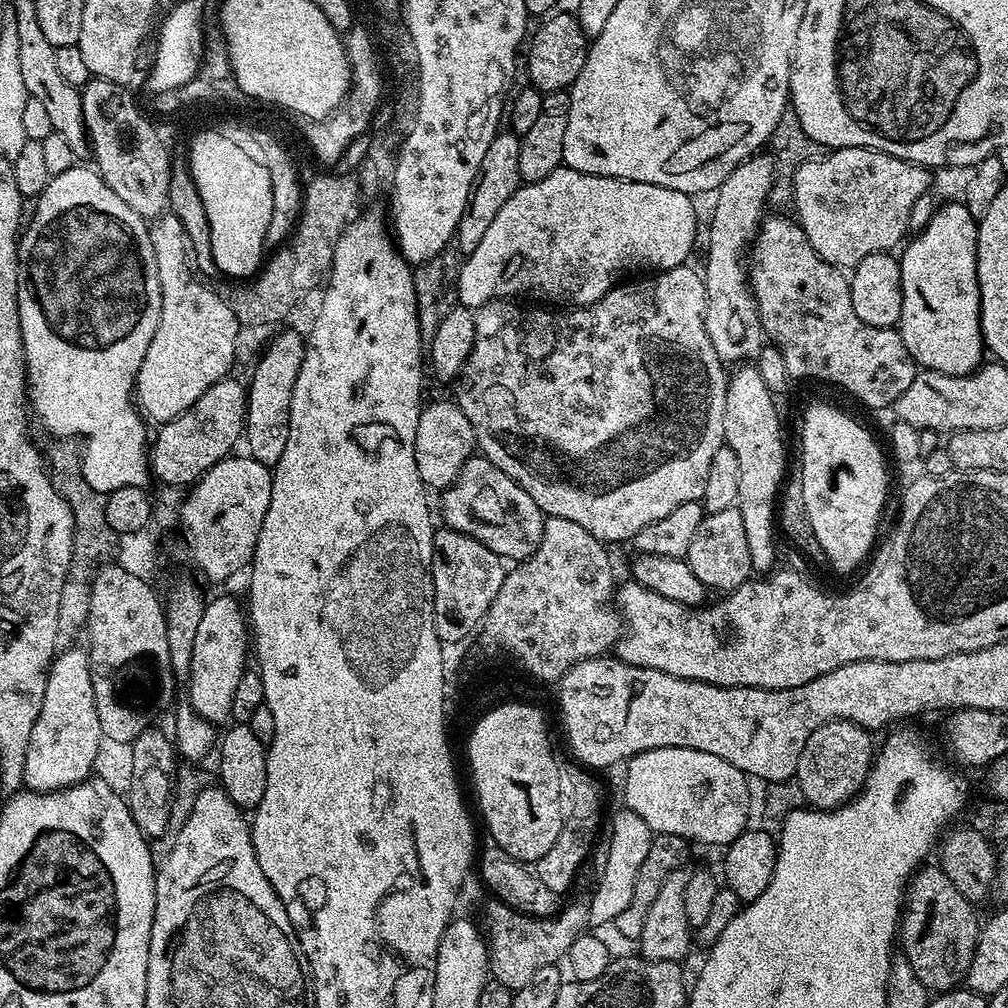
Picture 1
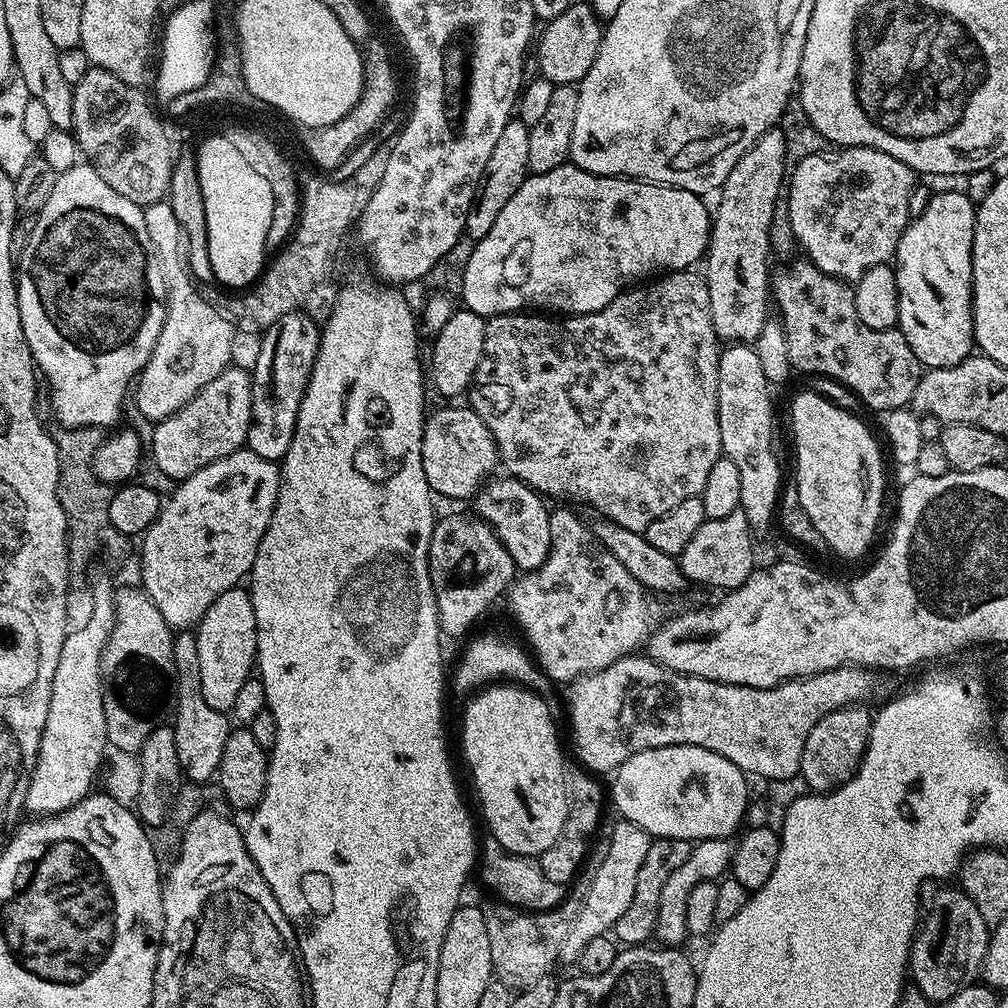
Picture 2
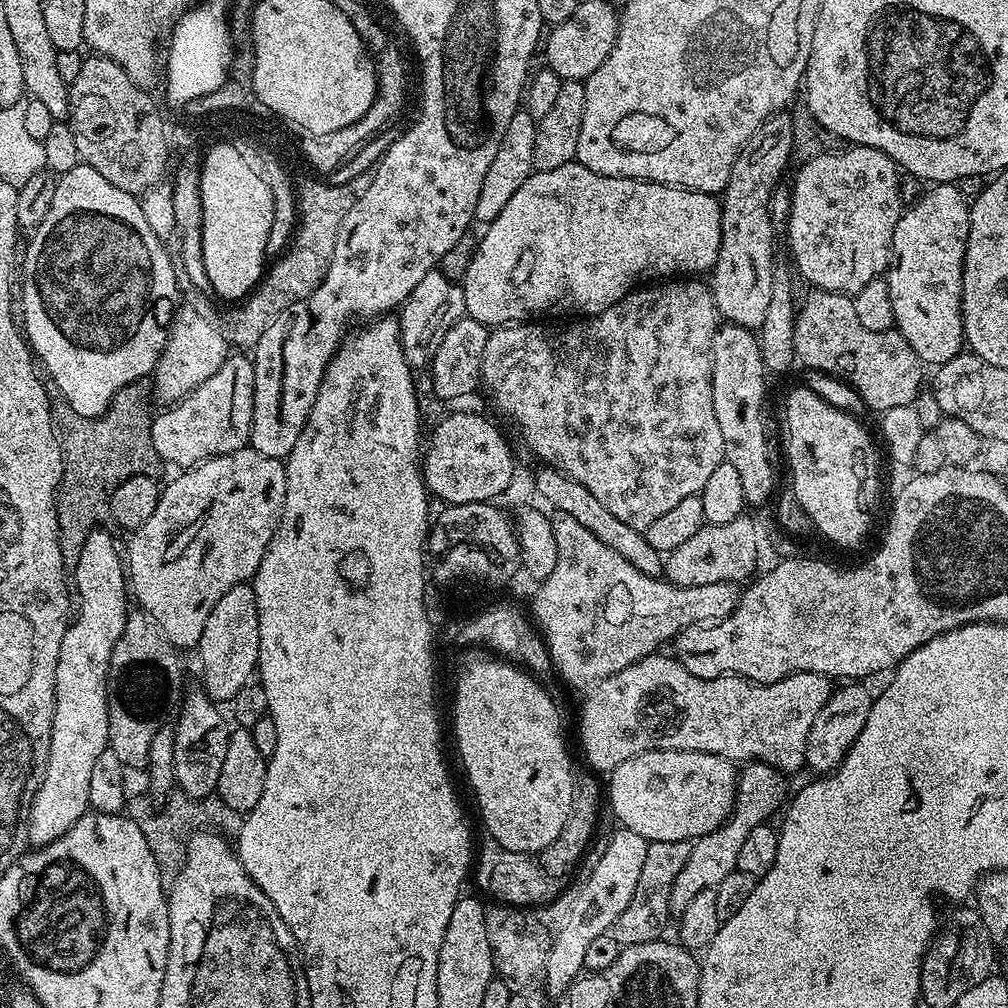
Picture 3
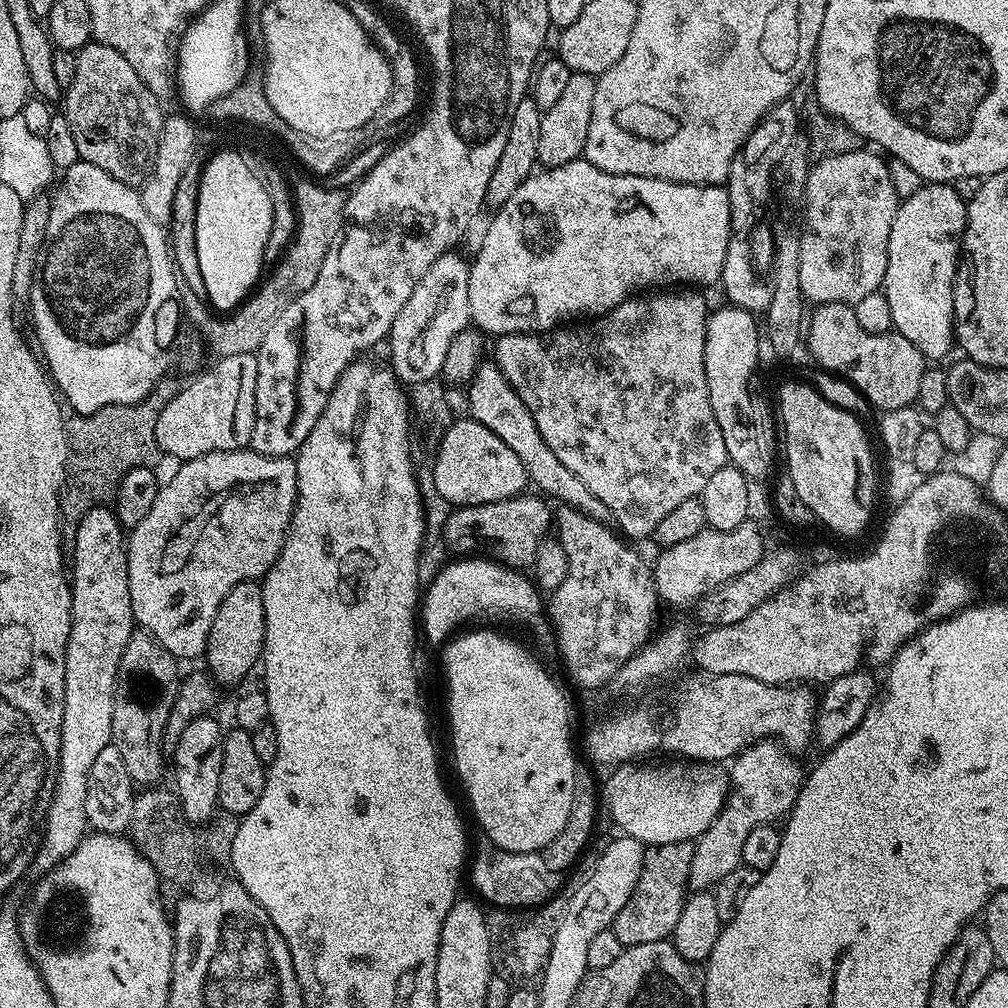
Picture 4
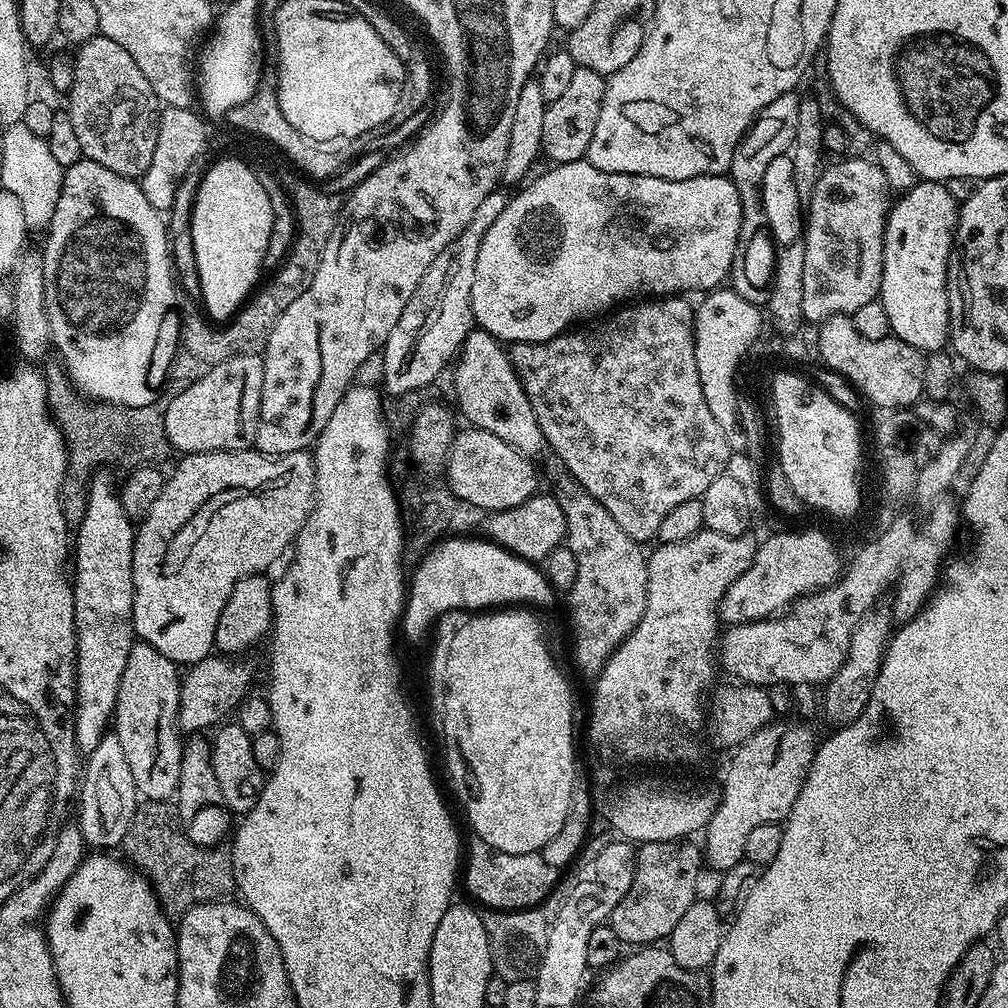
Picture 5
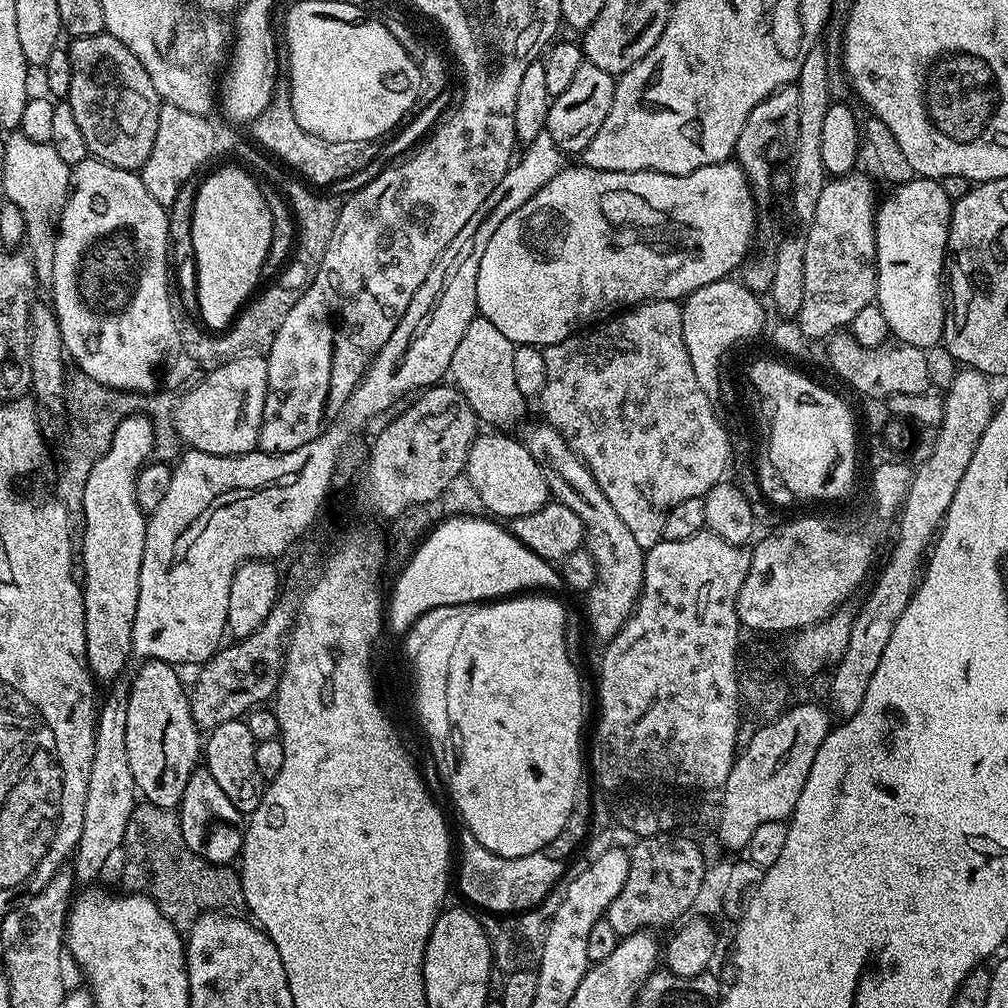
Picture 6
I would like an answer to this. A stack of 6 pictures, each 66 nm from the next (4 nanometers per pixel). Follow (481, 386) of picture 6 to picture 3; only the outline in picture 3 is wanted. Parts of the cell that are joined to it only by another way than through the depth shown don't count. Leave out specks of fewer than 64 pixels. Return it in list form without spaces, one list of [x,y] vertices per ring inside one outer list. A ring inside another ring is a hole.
[[[540,466],[536,472],[536,492],[549,504],[549,509],[570,514],[570,518],[574,518],[581,526],[586,526],[586,530],[590,530],[590,534],[594,534],[598,542],[603,542],[610,546],[610,550],[622,554],[622,558],[626,558],[626,562],[633,564],[642,574],[654,577],[661,575],[661,553],[655,552],[646,542],[643,531],[634,526],[626,526],[626,522],[614,518],[614,514],[610,514],[610,510],[606,510],[606,506],[602,506],[602,502],[598,502],[598,498],[594,498],[594,494],[590,494],[590,490],[586,490],[586,486],[582,486],[574,478],[557,468]]]

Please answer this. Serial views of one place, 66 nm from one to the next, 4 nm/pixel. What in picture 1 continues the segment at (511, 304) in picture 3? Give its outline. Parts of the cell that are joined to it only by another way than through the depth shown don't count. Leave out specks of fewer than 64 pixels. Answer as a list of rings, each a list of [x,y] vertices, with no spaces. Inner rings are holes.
[[[567,166],[555,168],[538,182],[521,183],[510,202],[498,210],[482,242],[478,242],[461,263],[456,279],[457,301],[475,310],[490,300],[524,298],[520,296],[533,292],[553,300],[548,302],[556,306],[584,308],[598,302],[598,298],[621,283],[627,268],[663,270],[681,267],[696,244],[696,208],[692,200],[689,193],[646,182],[582,174]]]

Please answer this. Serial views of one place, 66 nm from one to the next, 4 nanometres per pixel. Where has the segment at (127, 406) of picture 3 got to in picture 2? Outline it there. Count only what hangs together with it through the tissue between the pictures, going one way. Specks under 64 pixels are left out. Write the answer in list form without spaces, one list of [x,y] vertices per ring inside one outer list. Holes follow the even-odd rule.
[[[64,426],[59,430],[61,432],[57,431],[54,436],[60,459],[56,497],[60,499],[68,523],[68,571],[72,585],[66,598],[66,626],[69,632],[73,632],[82,630],[82,626],[87,625],[90,613],[94,610],[92,589],[88,585],[90,580],[88,567],[95,562],[99,552],[105,552],[112,560],[122,559],[128,552],[130,540],[118,530],[114,530],[114,522],[110,522],[110,498],[114,491],[113,485],[105,484],[97,478],[92,468],[96,451],[106,439],[105,433],[98,428]]]

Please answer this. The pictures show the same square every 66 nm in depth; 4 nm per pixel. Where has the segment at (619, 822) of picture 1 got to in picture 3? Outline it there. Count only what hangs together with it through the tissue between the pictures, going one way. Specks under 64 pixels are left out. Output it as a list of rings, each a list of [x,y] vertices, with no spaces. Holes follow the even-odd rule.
[[[617,827],[616,833],[604,844],[596,865],[583,877],[584,885],[574,898],[574,906],[570,906],[570,914],[566,914],[556,931],[554,946],[550,950],[550,959],[546,961],[546,992],[549,997],[561,996],[576,977],[584,972],[586,949],[591,940],[598,934],[609,931],[612,923],[630,906],[630,898],[634,898],[634,890],[638,887],[638,878],[642,874],[642,866],[646,863],[646,850],[650,841],[642,838],[642,834],[634,834],[634,830]]]

